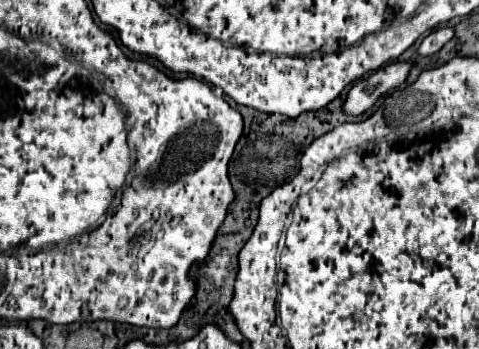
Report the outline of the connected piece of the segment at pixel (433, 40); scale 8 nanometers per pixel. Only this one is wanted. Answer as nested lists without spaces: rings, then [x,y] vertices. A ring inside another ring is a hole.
[[[442,27],[442,29],[432,31],[432,33],[422,41],[422,45],[418,47],[418,55],[428,57],[428,55],[438,53],[438,51],[452,39],[452,35],[454,35],[454,29],[450,29],[450,27]]]

